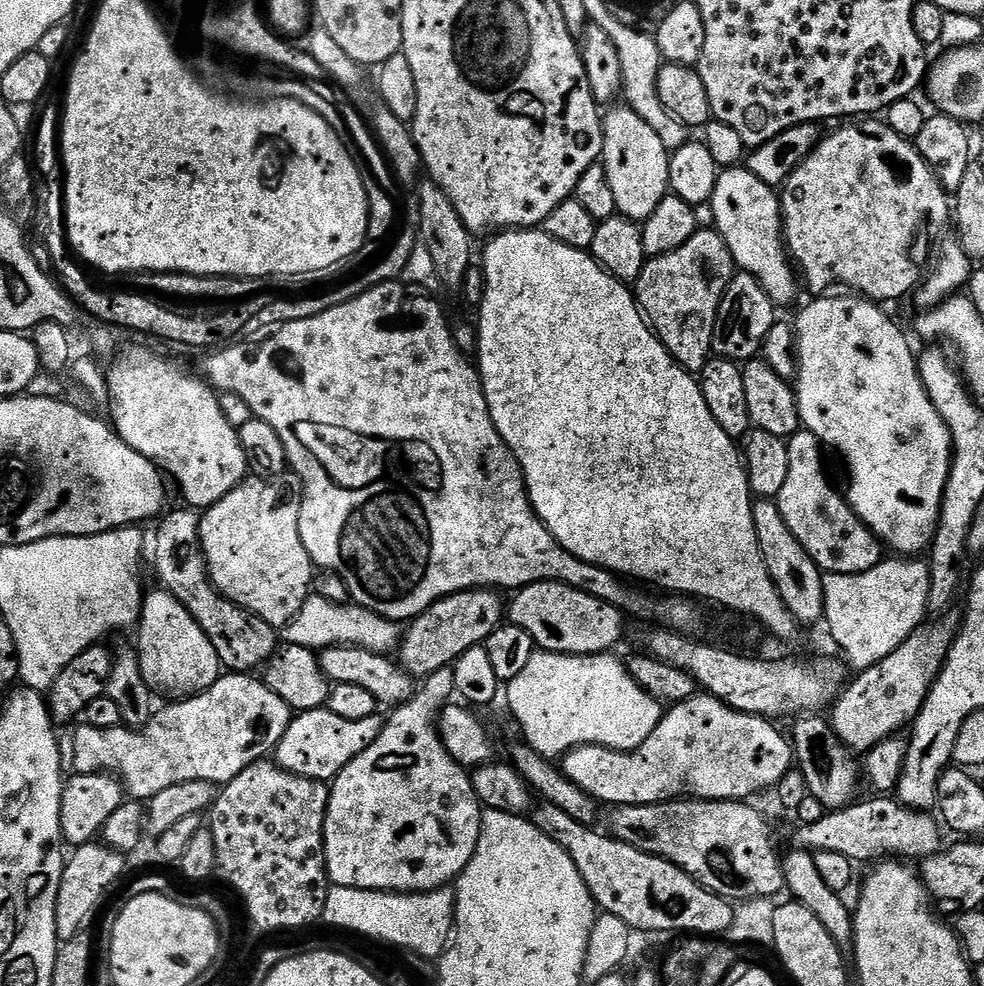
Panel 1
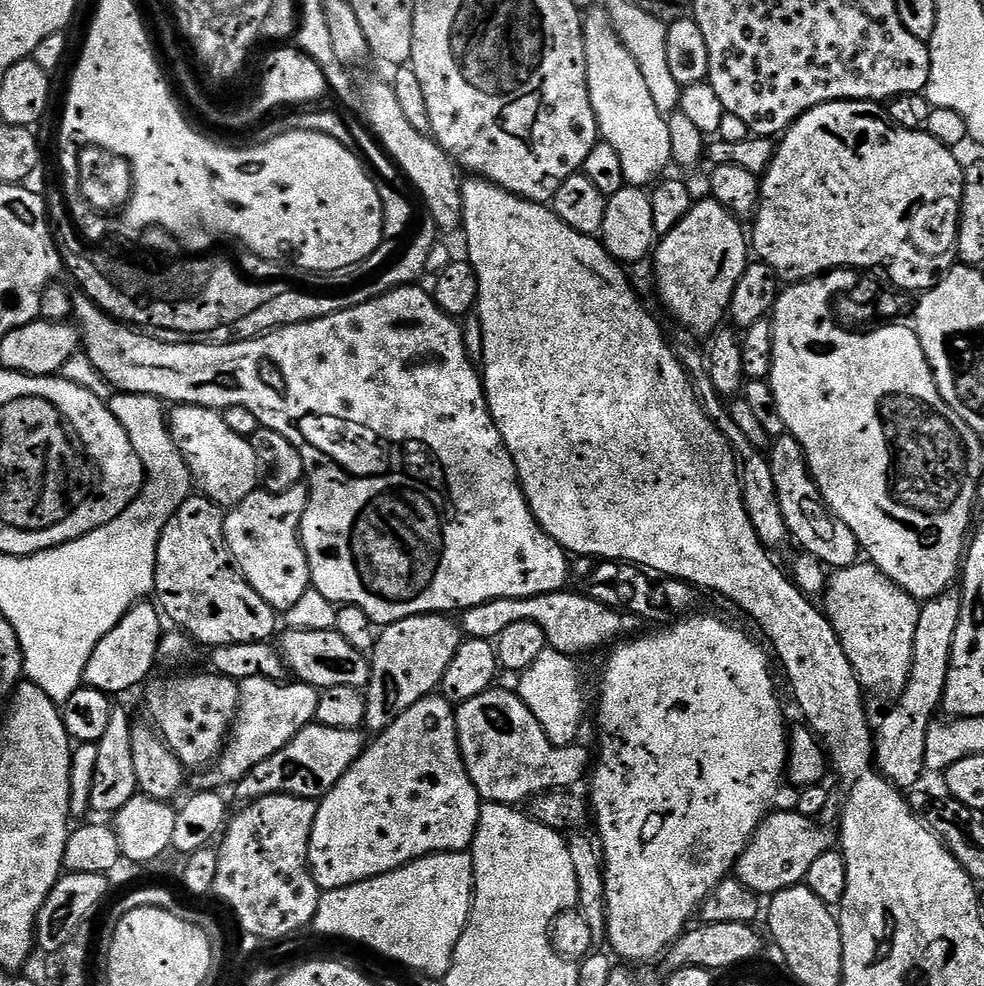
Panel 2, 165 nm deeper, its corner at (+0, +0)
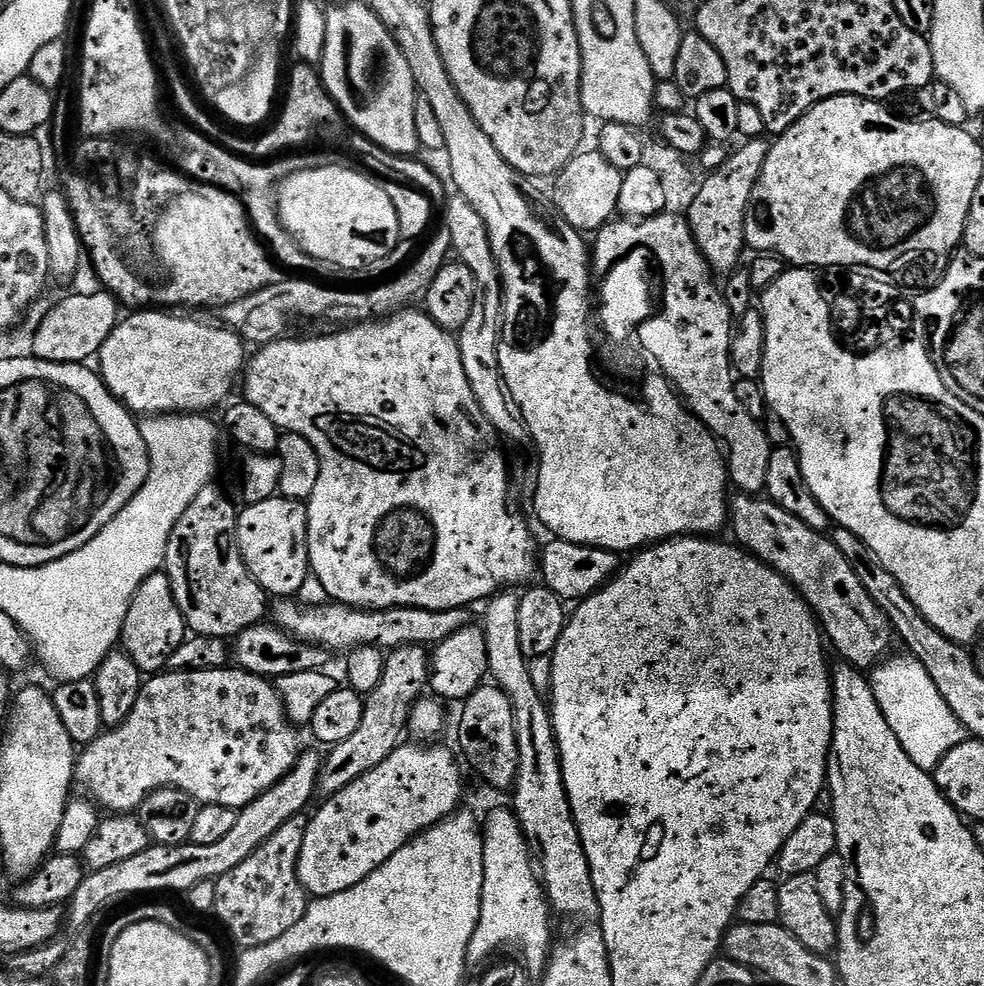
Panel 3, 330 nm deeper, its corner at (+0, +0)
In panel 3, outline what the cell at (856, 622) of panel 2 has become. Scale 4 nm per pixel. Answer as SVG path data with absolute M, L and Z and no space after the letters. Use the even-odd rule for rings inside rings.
M907 654L893 655L876 665L870 672L870 683L874 690L874 702L878 702L878 710L882 710L882 718L890 730L894 730L894 738L898 738L902 750L910 754L910 762L924 772L935 773L936 767L966 738L962 722L946 706L946 698L938 694L938 686L926 674L922 662Z

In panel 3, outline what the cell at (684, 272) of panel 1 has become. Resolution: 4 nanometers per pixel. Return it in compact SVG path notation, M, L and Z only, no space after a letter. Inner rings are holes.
M764 138L745 139L741 144L741 148L737 152L733 151L721 168L715 168L703 177L698 198L686 215L698 250L704 255L708 267L716 274L731 274L741 267L740 255L746 252L746 210L770 147L769 141Z

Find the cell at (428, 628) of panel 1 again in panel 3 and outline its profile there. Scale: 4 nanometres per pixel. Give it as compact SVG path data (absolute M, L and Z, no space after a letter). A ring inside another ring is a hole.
M393 648L387 653L386 670L382 670L382 682L378 690L366 697L362 723L358 731L346 742L335 745L323 761L320 769L319 791L325 797L341 792L350 782L362 778L374 766L386 762L395 748L399 748L408 727L408 715L416 701L425 695L430 684L430 656L423 648Z

